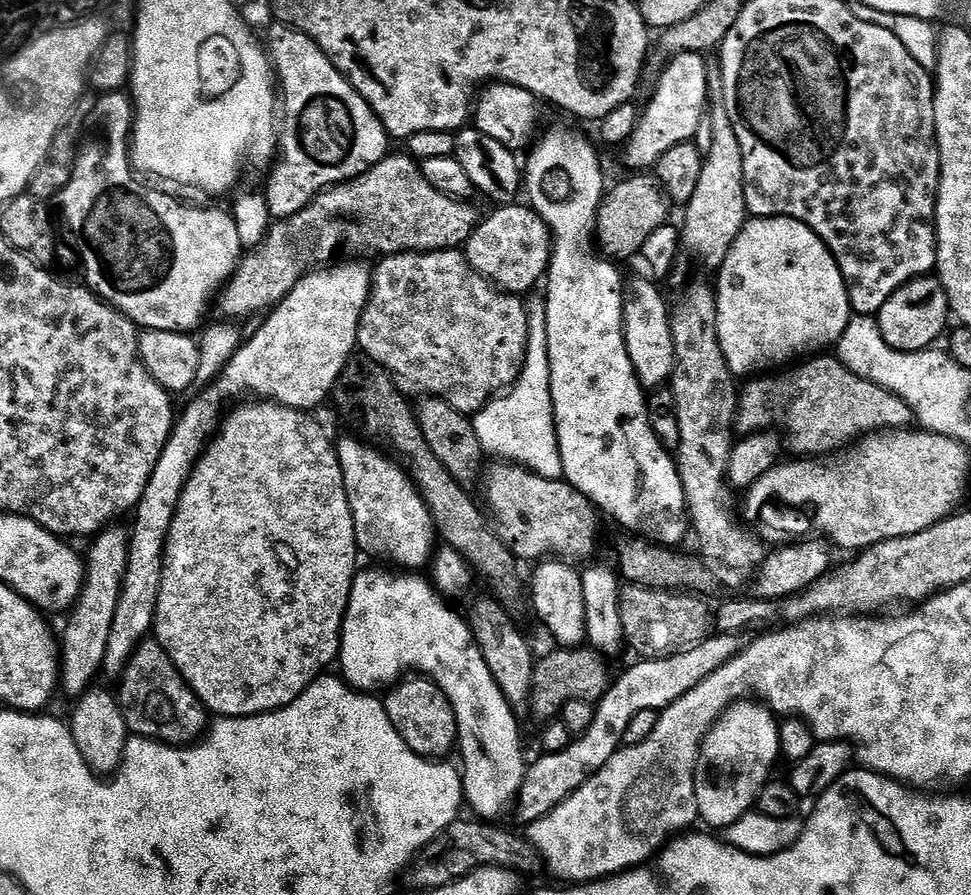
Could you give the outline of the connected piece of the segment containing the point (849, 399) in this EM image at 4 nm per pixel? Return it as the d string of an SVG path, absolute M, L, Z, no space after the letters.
M832 354L805 359L779 374L764 374L745 384L748 385L738 392L735 431L756 433L777 424L788 431L796 454L808 458L843 449L865 434L903 429L914 420L902 398L870 380L856 377Z

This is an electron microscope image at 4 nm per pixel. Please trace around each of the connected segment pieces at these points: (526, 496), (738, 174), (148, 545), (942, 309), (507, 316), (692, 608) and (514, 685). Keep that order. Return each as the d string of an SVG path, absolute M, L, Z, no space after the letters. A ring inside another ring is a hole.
M511 462L499 466L501 468L494 469L492 473L489 471L486 476L487 511L494 517L497 536L513 552L517 561L540 562L545 558L559 558L564 562L577 562L588 560L595 554L598 512L591 500L563 478L542 478Z
M716 62L708 66L708 103L710 111L706 116L706 124L712 127L712 141L708 144L708 152L706 148L703 153L704 165L698 178L698 187L694 189L694 198L690 198L683 209L682 240L689 249L700 248L700 252L708 252L708 244L716 244L716 248L724 252L724 248L730 250L750 213L744 193L742 146L738 146L738 134L734 134L734 126L730 126L730 114L726 114L722 70Z
M210 392L207 396L196 399L181 416L179 413L172 429L172 436L168 439L167 446L162 450L150 474L150 482L146 482L146 490L142 498L135 506L136 521L133 522L132 528L130 527L126 574L120 587L114 626L110 626L110 646L106 646L106 658L102 669L105 677L107 675L123 677L124 668L136 652L136 647L153 631L156 603L164 569L164 547L168 541L170 526L174 522L174 514L180 501L180 491L188 480L193 464L203 451L204 444L200 440L207 441L217 423L216 412L212 408L219 404L221 398L220 393ZM208 431L210 431L209 436Z
M927 276L904 284L876 313L878 336L892 349L916 352L929 349L944 330L950 311L947 296L937 277Z
M445 248L440 252L393 252L385 255L381 260L384 261L372 272L372 295L368 297L368 305L365 306L360 319L358 348L367 359L380 364L387 370L398 391L409 398L444 400L450 406L454 406L454 410L465 414L475 414L487 406L489 400L511 389L524 369L528 342L528 310L525 301L519 295L509 294L497 288L485 276L480 276L470 266L467 255L455 248Z
M628 584L620 589L620 621L627 647L633 648L637 657L657 660L682 654L703 640L707 640L714 624L714 616L696 594L677 594L672 590L645 588Z
M495 598L480 600L472 608L470 627L472 637L482 650L482 658L486 658L486 666L490 666L490 674L494 674L494 682L502 690L502 694L513 706L527 705L532 695L532 669L534 655L528 640L516 629L516 624L508 609L500 605Z

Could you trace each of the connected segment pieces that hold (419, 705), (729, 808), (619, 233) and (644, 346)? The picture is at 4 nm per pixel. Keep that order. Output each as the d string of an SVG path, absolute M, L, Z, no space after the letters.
M408 678L397 683L384 700L384 709L400 737L416 752L425 758L444 758L448 751L457 747L456 715L444 691L433 680Z
M736 702L725 709L720 719L704 735L698 749L698 763L695 771L696 810L699 819L705 820L712 828L731 829L744 815L753 811L756 799L760 797L764 785L769 783L773 775L772 767L775 766L776 760L781 759L778 742L780 725L777 717L763 703L760 703L761 705L746 703L748 702Z
M632 174L629 180L624 180L613 188L611 185L610 191L600 203L600 211L596 213L594 221L594 233L600 239L599 251L613 262L628 260L632 255L635 257L640 254L643 243L666 224L669 219L668 208L670 209L669 201L655 175Z
M632 278L623 283L624 340L641 387L653 390L661 387L670 377L675 364L670 308L651 279Z

